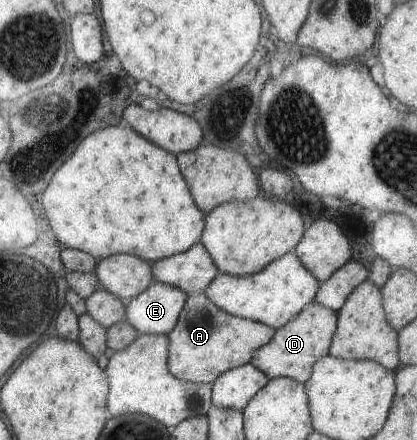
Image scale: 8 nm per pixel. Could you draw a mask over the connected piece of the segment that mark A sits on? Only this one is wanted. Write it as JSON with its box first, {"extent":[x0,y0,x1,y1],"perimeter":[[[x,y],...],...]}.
{"extent":[170,291,276,384],"perimeter":[[[205,291],[193,293],[187,299],[186,307],[183,309],[179,322],[173,332],[170,332],[170,369],[177,378],[181,380],[207,384],[214,382],[222,372],[229,371],[233,367],[249,363],[253,354],[264,344],[274,338],[276,329],[266,324],[227,314],[218,305],[213,304]]]}

